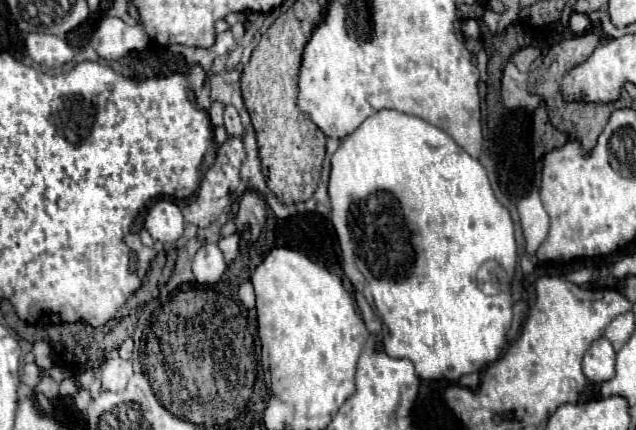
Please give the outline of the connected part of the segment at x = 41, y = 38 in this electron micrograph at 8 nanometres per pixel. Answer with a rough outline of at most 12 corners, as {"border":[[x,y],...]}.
{"border":[[29,33],[29,57],[61,67],[73,49],[57,35]]}

